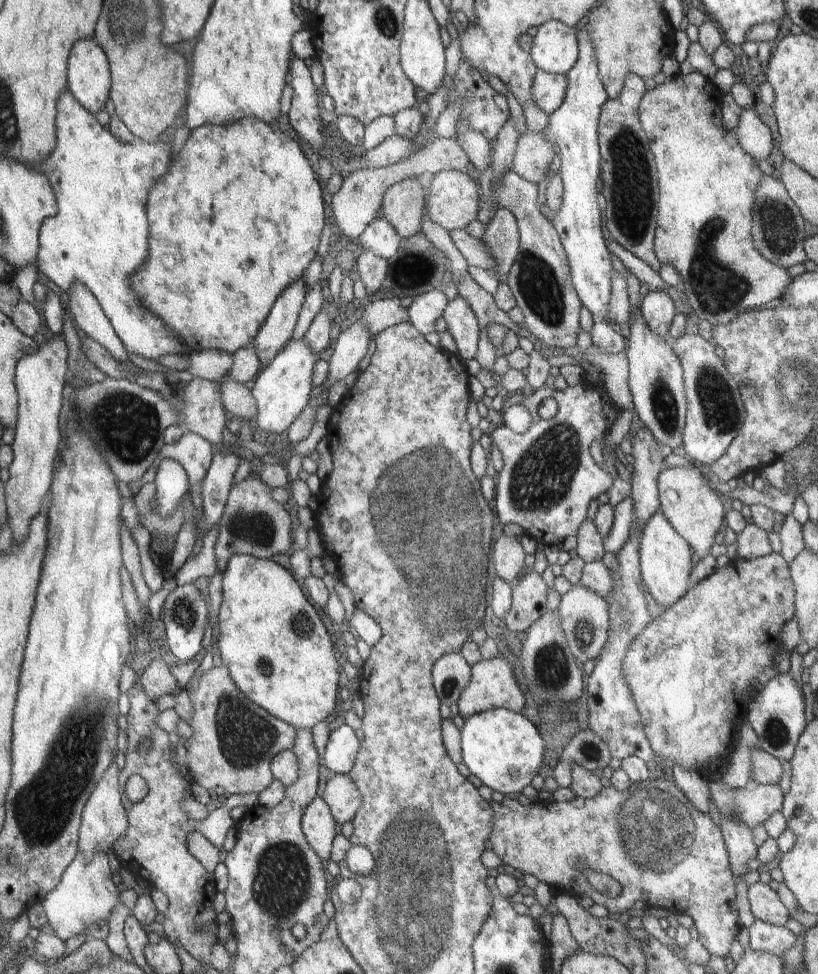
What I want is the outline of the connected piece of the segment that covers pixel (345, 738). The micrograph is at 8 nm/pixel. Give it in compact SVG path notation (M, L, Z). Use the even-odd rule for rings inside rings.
M340 726L331 732L328 738L324 765L338 775L349 775L358 752L359 740L355 736L355 731L350 726Z

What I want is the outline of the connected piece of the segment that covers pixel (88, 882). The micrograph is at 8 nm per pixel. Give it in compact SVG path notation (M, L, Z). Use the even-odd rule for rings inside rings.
M78 852L76 858L66 867L56 888L47 893L42 906L55 936L66 942L75 936L86 935L85 930L100 920L108 922L110 912L122 904L120 893L118 886L112 881L106 854L96 852L94 858L86 862L82 852Z

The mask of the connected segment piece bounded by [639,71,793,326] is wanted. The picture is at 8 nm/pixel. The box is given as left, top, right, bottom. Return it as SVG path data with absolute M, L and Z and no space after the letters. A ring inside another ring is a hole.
M695 71L687 76L680 73L674 79L666 80L662 85L657 85L654 90L648 90L639 105L639 120L646 137L649 139L659 179L659 216L653 250L660 263L668 262L674 265L678 275L680 275L680 288L685 292L693 312L700 320L706 320L706 322L709 322L712 326L729 324L742 312L753 309L763 309L776 304L793 282L793 278L788 274L786 268L769 262L764 256L761 256L754 247L753 239L751 238L751 207L755 202L755 191L757 185L760 183L762 172L756 160L752 158L752 156L748 156L748 154L740 148L732 130L728 132L723 130L721 102L722 95L719 90L715 88L714 84L704 77L702 73Z

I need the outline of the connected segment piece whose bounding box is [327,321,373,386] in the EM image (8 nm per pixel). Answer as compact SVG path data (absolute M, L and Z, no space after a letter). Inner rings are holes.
M362 321L353 323L346 331L342 331L334 351L332 352L332 358L329 361L329 374L328 382L332 386L336 380L343 380L351 372L358 370L360 362L368 354L368 345L373 339L368 329L365 328L365 324Z

